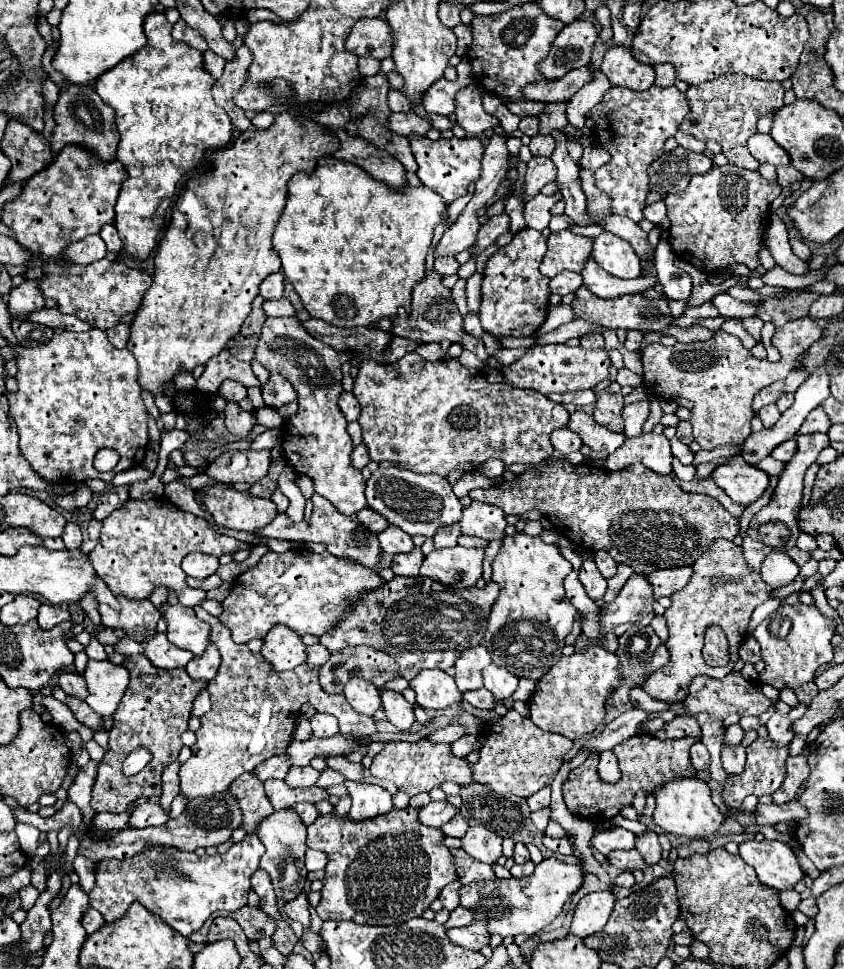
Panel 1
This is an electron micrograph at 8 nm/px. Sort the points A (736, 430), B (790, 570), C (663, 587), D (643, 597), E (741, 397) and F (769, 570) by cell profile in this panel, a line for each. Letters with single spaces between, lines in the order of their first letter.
A E
B F
C
D

